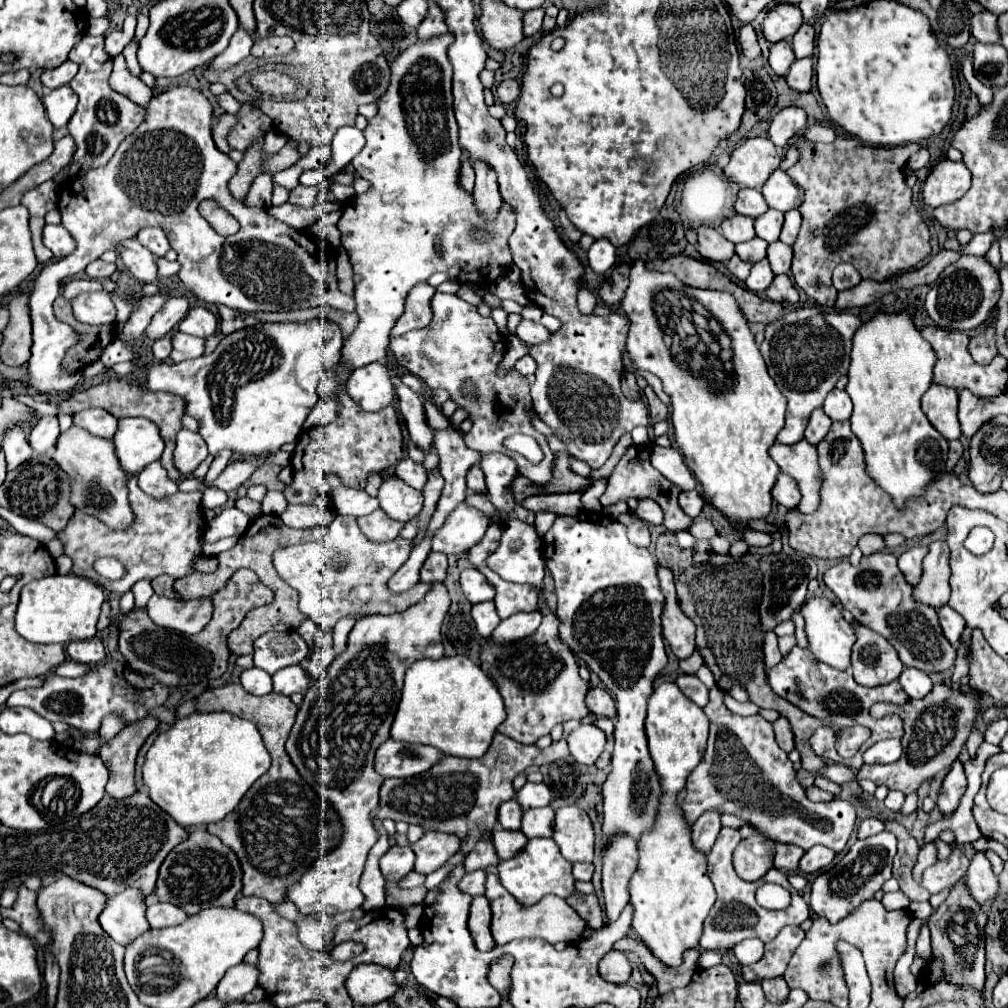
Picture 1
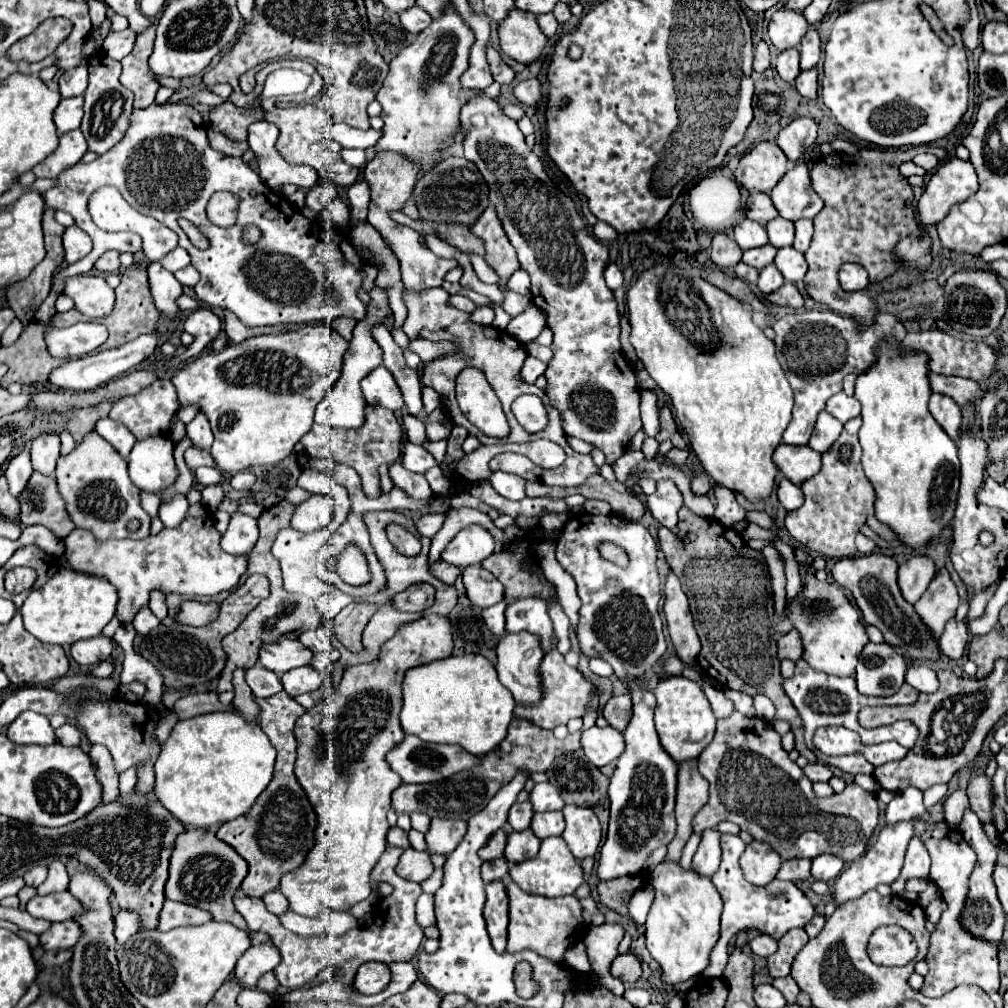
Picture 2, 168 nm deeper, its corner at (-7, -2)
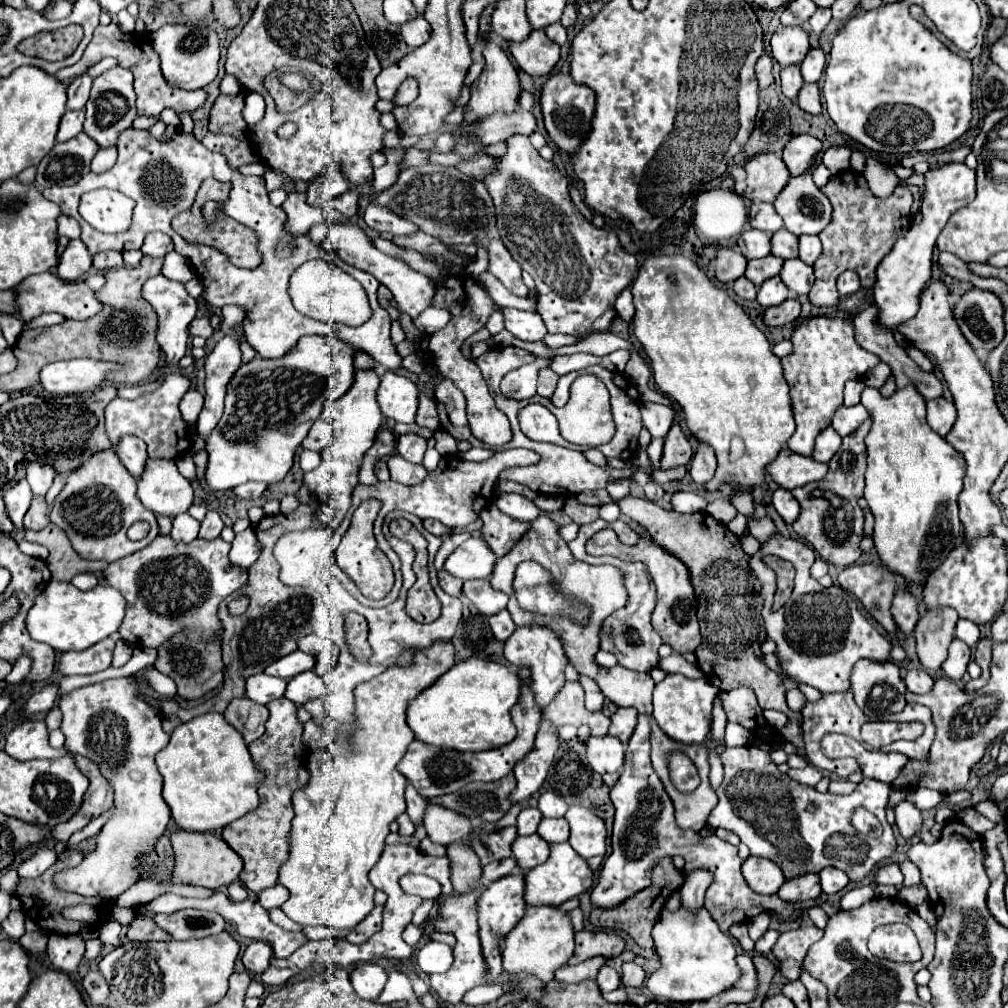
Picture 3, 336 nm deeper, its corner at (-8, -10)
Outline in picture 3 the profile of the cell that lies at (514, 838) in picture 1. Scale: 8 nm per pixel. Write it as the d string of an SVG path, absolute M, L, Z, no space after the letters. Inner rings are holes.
M537 834L517 836L513 842L513 856L521 870L531 870L537 864L543 864L549 858L549 844Z

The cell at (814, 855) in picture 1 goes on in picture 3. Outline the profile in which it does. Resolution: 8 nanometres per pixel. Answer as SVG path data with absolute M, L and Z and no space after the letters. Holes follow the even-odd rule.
M823 868L819 876L821 876L821 888L825 894L835 894L849 884L849 878L837 868Z

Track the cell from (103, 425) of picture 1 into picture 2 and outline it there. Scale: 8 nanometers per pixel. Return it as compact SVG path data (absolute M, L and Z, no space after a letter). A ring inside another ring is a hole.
M100 418L100 420L96 422L94 430L96 430L104 440L108 440L108 442L118 450L118 454L124 456L124 458L130 454L134 442L136 442L134 434L132 434L128 428L124 428L124 424L114 422L114 420L110 420L110 418Z

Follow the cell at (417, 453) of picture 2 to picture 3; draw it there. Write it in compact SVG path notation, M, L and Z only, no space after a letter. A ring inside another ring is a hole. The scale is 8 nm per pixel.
M407 432L407 434L401 434L401 436L397 438L397 452L399 452L405 460L409 460L409 462L419 464L419 462L423 460L425 448L427 448L427 440L421 438L419 434Z

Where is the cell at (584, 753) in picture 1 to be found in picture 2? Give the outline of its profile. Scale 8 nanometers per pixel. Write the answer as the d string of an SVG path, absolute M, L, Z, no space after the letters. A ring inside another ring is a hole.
M592 726L582 732L582 740L586 740L586 744L582 744L584 754L598 768L614 762L624 752L624 738L612 726Z

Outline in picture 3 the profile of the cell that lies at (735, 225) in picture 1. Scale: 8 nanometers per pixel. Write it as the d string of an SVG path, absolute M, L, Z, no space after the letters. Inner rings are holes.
M749 228L739 238L739 250L747 260L765 258L771 254L771 238L769 238L769 234L765 234L761 230Z

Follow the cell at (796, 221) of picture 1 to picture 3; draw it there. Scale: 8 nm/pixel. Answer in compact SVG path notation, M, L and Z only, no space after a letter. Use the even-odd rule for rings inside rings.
M801 236L799 238L799 258L807 264L813 264L821 256L821 240L819 236Z

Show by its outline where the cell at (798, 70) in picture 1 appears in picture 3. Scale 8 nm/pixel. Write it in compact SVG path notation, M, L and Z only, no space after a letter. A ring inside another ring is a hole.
M805 84L797 96L797 104L809 112L809 114L821 114L821 102L819 102L819 90L817 84Z

